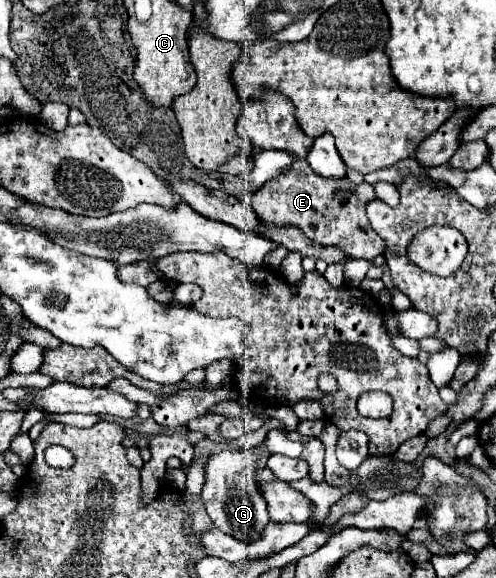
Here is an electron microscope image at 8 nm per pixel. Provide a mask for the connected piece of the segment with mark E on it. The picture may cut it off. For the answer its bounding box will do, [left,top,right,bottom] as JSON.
[252,159,386,259]

